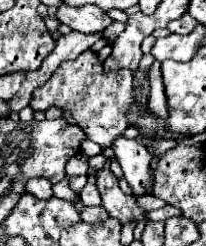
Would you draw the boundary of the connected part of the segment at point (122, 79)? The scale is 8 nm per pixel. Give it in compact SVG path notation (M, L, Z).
M86 50L76 60L62 62L52 78L32 92L30 108L46 112L48 108L56 106L64 112L70 112L76 118L76 124L86 132L92 142L100 144L100 148L110 148L114 144L114 138L118 138L130 126L126 114L130 112L134 100L132 80L132 72L125 68L106 74L98 54Z

